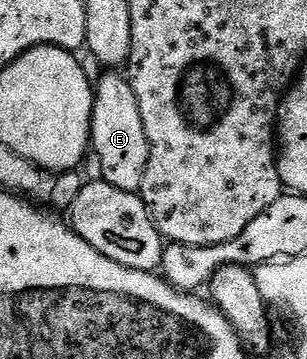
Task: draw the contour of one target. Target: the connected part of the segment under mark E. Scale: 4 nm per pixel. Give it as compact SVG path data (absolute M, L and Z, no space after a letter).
M106 74L102 81L97 81L94 88L94 109L90 115L90 143L92 152L98 155L98 168L102 171L101 179L116 190L138 194L142 191L144 170L148 164L148 144L144 134L144 126L140 118L140 110L129 79L122 74Z

